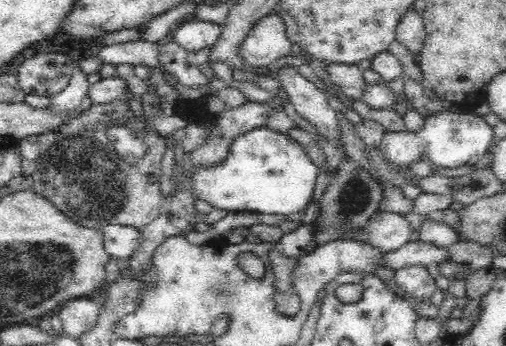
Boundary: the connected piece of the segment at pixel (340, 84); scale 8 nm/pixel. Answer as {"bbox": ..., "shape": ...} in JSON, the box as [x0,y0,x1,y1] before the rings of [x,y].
{"bbox":[327,63,366,101],"shape":[[[353,63],[327,65],[327,72],[330,79],[349,98],[362,101],[365,92],[366,81],[363,79],[363,72]]]}

